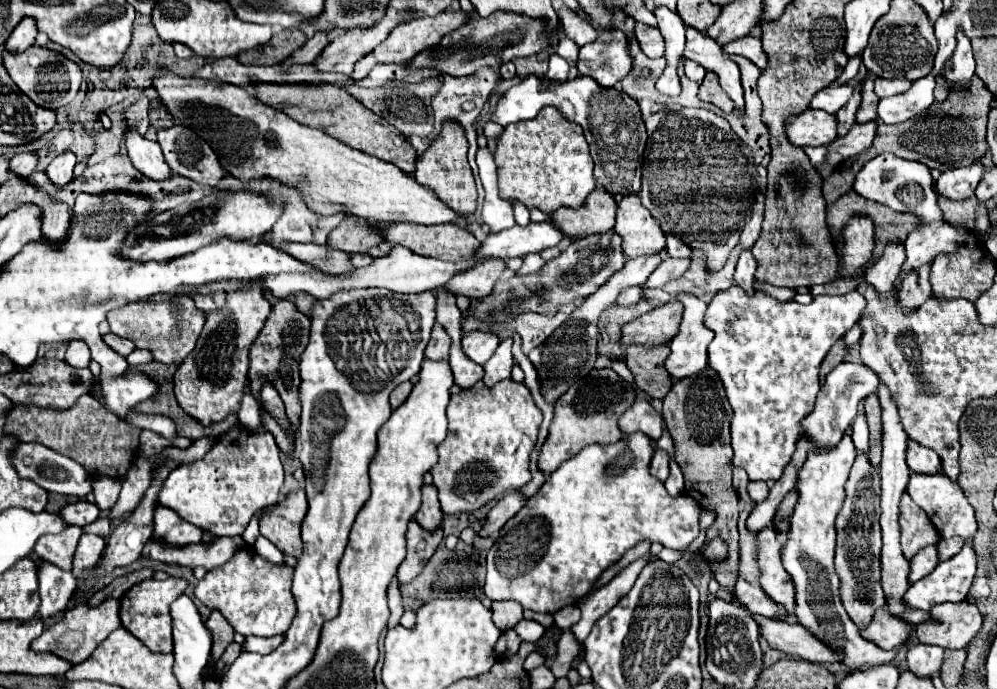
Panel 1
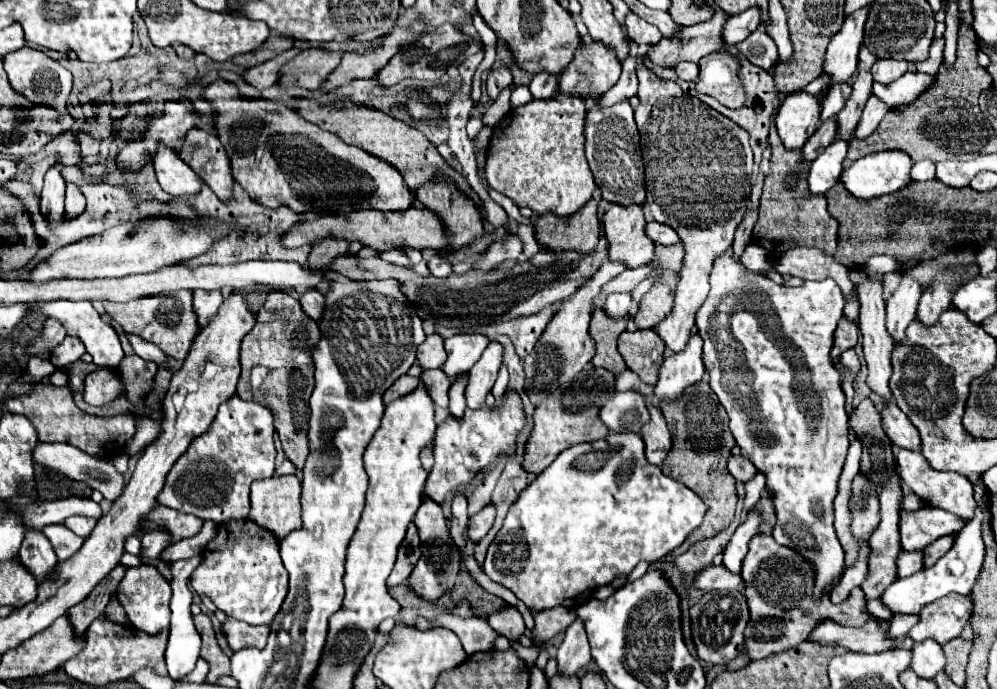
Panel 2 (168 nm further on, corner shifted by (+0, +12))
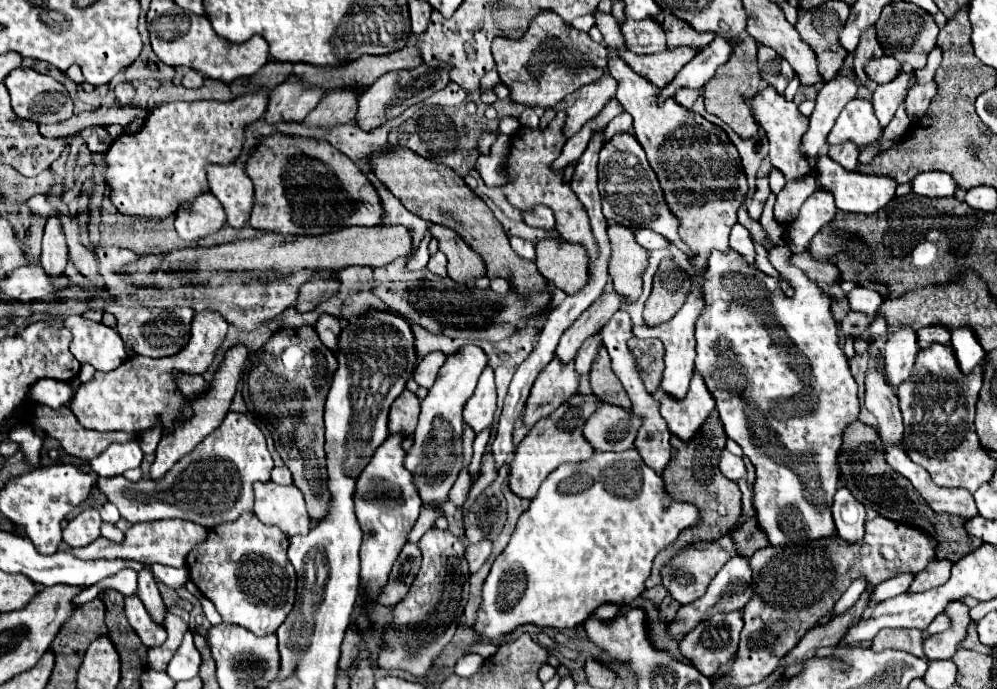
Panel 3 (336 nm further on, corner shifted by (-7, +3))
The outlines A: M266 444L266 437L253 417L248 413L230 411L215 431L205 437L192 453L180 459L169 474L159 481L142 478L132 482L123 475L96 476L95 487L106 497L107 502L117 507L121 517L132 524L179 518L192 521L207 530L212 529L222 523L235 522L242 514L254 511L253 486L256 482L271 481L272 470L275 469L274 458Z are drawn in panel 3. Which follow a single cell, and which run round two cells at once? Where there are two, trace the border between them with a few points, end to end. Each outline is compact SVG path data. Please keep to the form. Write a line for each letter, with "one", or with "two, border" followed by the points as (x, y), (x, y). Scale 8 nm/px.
A: one

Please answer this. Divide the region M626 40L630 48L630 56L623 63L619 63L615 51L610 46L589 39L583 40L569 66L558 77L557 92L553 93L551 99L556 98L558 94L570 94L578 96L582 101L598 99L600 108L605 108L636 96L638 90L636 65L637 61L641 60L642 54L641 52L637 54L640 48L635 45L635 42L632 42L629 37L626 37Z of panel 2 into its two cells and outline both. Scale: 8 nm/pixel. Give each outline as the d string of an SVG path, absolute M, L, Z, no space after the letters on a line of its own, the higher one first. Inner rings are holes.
M626 37L627 45L630 48L630 56L622 63L622 74L617 83L613 87L606 90L605 94L602 94L598 99L600 108L610 107L622 100L633 98L637 95L638 79L636 76L637 61L641 60L641 52L637 54L637 50L640 51L638 45L635 42Z
M589 39L583 40L581 47L577 48L569 66L558 77L557 92L553 93L551 99L556 98L558 94L578 96L582 101L599 99L602 94L605 94L606 90L609 90L618 82L621 74L622 63L619 63L613 48Z

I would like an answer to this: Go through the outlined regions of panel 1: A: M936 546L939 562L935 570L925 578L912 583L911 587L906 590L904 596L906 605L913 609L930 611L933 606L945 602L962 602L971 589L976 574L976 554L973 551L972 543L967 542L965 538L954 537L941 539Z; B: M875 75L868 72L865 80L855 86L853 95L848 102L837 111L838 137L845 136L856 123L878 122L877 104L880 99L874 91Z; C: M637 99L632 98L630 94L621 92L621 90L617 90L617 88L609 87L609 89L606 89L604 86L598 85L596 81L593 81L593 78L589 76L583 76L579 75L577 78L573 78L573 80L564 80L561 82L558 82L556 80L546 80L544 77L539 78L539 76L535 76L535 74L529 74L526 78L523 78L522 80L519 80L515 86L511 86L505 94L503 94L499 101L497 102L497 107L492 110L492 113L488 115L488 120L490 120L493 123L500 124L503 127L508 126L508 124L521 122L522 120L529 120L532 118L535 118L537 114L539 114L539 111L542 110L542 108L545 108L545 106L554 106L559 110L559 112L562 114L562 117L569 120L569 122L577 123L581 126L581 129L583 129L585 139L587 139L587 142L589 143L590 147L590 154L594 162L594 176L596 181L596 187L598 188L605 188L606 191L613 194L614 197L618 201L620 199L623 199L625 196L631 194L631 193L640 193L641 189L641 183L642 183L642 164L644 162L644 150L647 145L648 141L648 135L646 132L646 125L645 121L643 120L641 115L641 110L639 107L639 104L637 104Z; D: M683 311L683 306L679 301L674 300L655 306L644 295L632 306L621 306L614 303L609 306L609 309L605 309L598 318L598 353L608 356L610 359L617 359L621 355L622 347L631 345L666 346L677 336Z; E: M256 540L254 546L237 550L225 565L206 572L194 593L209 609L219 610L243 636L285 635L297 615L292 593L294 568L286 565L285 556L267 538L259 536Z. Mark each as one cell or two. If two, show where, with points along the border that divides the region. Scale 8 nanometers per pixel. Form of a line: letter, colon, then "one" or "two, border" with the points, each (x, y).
A: two, border (966, 541), (958, 552), (947, 559), (939, 561)
B: two, border (862, 83), (861, 101), (855, 114), (856, 122)
C: one
D: two, border (654, 305), (648, 311), (634, 317), (621, 328), (619, 343), (622, 346)
E: two, border (252, 547), (259, 555), (275, 565), (285, 565)

